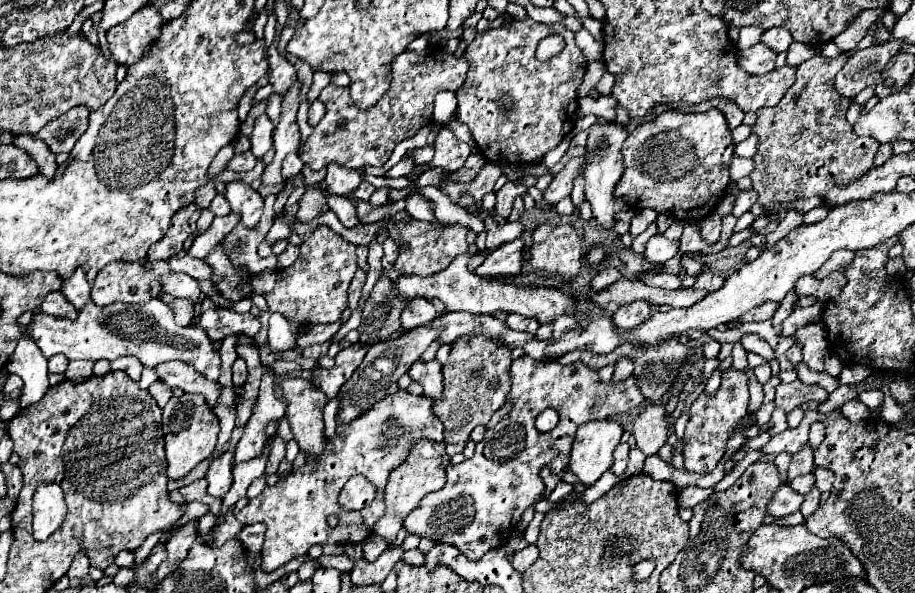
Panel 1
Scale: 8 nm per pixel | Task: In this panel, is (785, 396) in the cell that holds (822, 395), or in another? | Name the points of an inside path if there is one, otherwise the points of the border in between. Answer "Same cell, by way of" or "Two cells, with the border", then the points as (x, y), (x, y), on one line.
Same cell, by way of (803, 392)

